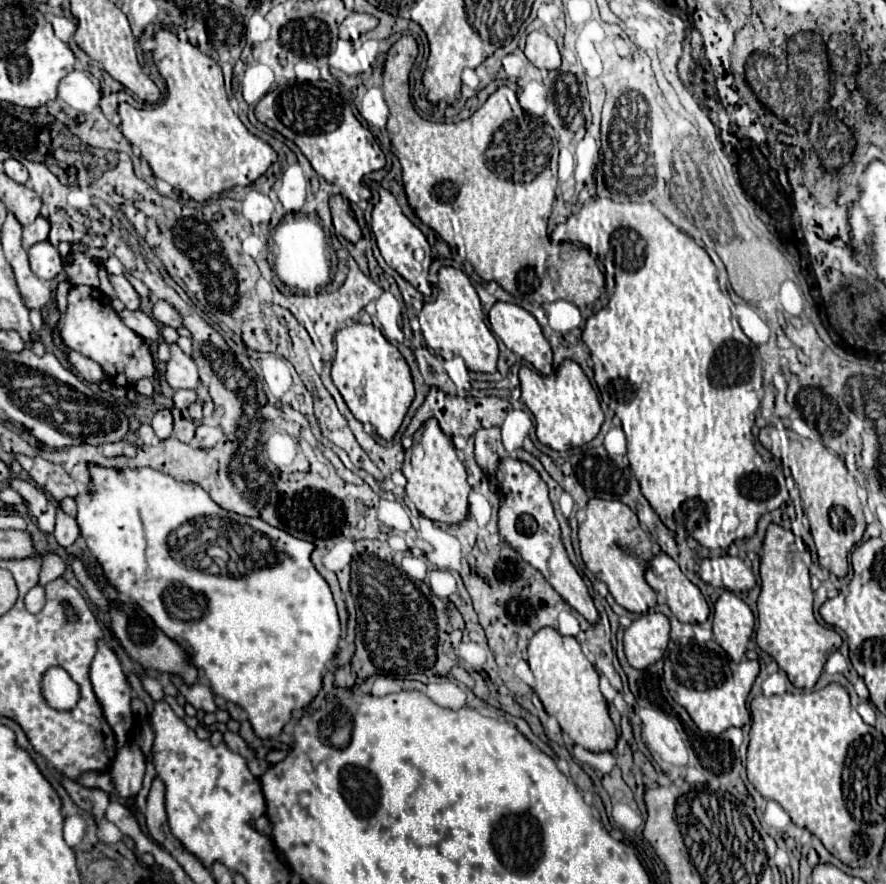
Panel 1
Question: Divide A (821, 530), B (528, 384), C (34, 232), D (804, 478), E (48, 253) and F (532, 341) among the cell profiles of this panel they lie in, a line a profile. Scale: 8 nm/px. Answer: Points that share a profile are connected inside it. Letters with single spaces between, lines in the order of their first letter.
A D
B
C
E
F

